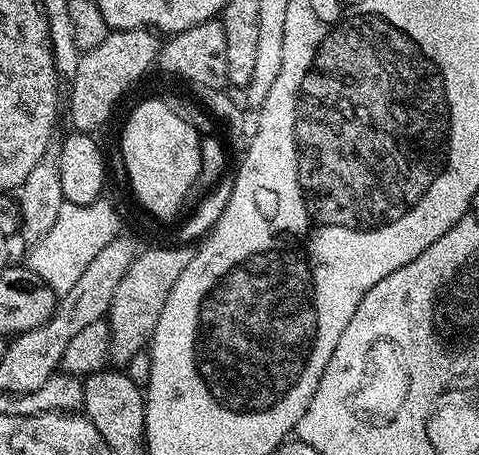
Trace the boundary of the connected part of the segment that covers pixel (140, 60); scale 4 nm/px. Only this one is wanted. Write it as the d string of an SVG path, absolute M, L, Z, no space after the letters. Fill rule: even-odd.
M136 28L135 30L111 30L95 50L83 52L79 62L79 70L75 70L73 79L67 88L67 108L69 104L69 116L73 119L72 127L79 132L96 133L96 128L101 128L113 116L121 95L132 84L137 84L145 76L145 71L156 65L157 51L161 49L162 41L156 31L148 28Z

